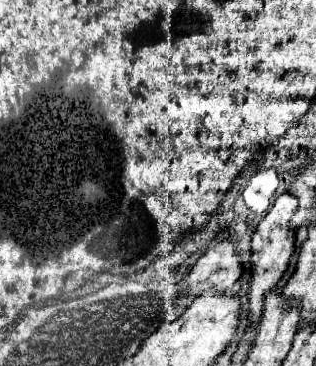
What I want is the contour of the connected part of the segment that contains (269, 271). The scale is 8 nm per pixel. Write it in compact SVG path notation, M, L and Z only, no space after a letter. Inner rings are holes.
M283 193L275 199L275 205L269 209L269 213L263 217L263 221L257 225L253 239L251 239L251 269L253 269L253 279L251 279L251 289L249 289L249 315L247 319L259 319L261 317L261 307L263 307L263 295L267 291L271 291L279 279L283 277L283 273L289 267L289 259L295 255L297 249L297 235L295 231L289 227L291 217L297 213L299 209L299 201L295 195L291 193Z

